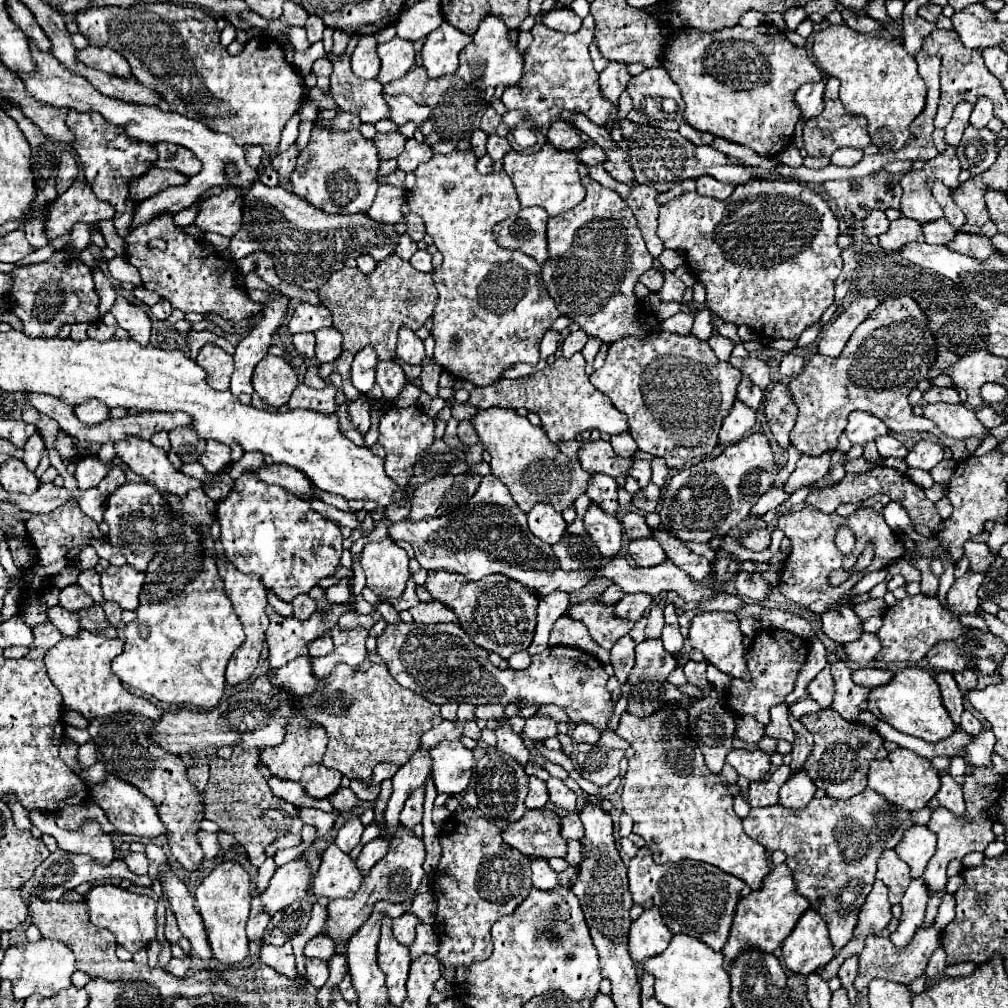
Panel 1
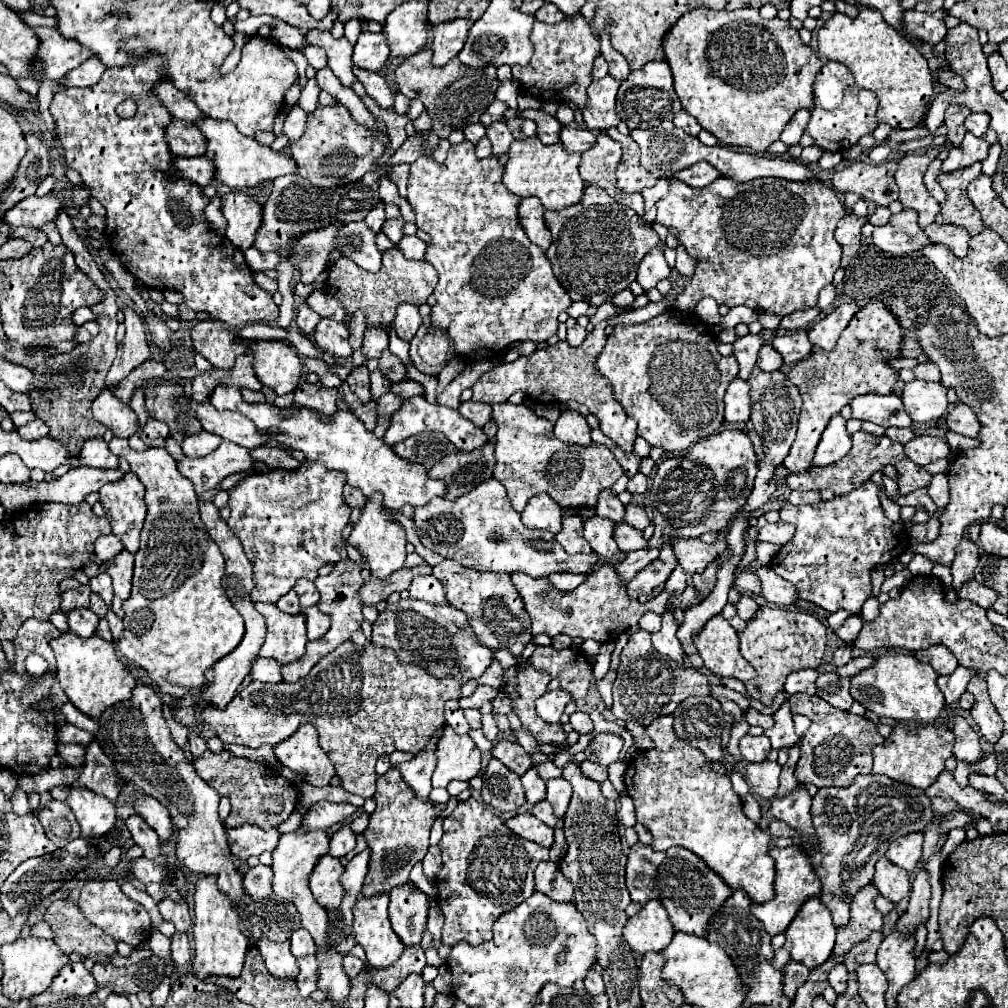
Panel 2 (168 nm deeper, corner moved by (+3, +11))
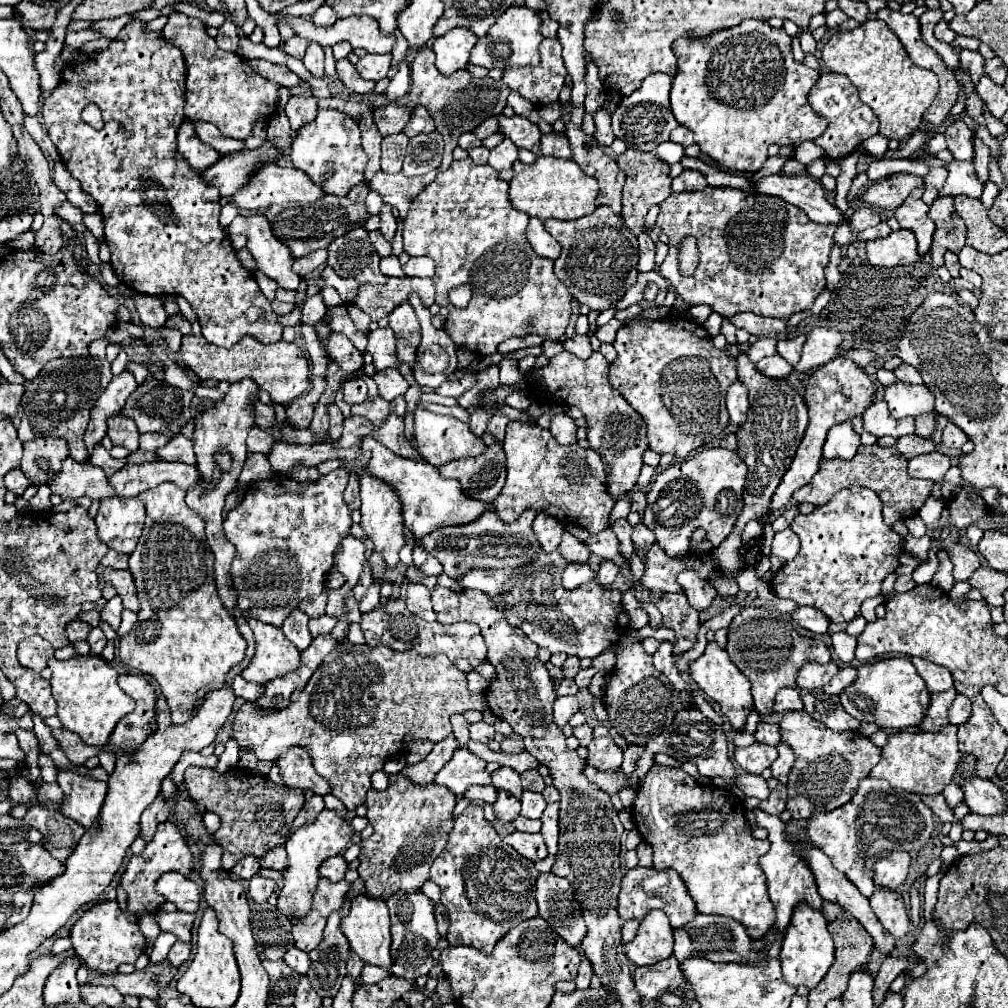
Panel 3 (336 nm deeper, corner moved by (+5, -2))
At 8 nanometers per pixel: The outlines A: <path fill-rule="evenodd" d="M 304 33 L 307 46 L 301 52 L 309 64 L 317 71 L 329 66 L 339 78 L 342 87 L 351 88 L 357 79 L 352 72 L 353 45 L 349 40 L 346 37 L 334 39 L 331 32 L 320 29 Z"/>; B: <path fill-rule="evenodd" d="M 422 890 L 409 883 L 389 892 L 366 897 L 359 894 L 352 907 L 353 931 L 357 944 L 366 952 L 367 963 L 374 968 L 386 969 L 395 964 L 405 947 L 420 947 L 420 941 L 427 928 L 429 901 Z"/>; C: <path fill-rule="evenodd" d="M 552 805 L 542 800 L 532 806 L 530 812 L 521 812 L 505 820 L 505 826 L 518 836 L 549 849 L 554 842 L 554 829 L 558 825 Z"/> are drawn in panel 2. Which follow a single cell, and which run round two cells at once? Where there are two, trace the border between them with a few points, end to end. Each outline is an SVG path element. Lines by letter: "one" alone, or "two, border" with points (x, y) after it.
A: two, border (307, 45), (317, 44), (325, 52), (327, 64)
B: two, border (389, 893), (388, 918), (392, 931), (405, 946)
C: two, border (530, 811), (537, 819), (540, 819), (552, 828)

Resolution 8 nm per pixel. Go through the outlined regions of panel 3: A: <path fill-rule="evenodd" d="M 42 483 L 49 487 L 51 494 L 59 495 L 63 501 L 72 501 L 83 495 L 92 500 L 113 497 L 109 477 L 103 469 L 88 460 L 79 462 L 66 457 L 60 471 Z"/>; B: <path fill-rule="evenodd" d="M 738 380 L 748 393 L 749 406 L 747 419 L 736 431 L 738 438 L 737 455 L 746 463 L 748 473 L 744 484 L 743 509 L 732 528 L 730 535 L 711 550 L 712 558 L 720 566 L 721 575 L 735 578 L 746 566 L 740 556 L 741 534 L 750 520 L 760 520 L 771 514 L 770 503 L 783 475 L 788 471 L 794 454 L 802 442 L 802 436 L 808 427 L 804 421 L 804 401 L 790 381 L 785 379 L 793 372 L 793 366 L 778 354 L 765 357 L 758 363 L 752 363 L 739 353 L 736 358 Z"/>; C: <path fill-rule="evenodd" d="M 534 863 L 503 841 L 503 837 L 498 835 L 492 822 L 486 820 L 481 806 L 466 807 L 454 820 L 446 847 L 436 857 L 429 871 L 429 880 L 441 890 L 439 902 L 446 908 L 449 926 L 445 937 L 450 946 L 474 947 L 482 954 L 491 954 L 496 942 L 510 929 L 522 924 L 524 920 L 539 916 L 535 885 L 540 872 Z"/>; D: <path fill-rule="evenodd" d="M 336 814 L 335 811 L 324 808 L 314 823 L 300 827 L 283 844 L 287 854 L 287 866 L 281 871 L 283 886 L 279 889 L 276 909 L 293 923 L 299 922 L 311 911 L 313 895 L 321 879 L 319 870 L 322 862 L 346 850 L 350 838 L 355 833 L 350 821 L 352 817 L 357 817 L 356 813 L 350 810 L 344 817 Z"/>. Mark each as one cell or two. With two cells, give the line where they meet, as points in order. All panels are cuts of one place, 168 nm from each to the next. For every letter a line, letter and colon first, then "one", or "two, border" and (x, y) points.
A: one
B: two, border (755, 364), (755, 368), (759, 372), (771, 378), (784, 378)
C: one
D: one

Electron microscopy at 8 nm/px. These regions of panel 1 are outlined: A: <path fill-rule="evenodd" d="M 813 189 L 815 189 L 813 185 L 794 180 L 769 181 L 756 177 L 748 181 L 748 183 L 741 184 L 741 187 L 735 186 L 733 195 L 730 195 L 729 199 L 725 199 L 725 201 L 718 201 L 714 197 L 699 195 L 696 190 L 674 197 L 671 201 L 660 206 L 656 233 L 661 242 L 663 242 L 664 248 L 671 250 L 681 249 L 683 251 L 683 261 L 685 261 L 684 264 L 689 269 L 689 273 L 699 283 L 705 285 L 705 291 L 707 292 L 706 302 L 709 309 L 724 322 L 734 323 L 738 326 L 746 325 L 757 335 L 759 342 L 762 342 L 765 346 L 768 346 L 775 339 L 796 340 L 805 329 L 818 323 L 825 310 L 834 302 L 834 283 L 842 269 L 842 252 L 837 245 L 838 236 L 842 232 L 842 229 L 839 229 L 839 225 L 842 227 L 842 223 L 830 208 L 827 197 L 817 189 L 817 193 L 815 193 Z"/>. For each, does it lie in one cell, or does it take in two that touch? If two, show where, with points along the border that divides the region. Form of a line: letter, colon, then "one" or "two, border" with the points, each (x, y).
A: one

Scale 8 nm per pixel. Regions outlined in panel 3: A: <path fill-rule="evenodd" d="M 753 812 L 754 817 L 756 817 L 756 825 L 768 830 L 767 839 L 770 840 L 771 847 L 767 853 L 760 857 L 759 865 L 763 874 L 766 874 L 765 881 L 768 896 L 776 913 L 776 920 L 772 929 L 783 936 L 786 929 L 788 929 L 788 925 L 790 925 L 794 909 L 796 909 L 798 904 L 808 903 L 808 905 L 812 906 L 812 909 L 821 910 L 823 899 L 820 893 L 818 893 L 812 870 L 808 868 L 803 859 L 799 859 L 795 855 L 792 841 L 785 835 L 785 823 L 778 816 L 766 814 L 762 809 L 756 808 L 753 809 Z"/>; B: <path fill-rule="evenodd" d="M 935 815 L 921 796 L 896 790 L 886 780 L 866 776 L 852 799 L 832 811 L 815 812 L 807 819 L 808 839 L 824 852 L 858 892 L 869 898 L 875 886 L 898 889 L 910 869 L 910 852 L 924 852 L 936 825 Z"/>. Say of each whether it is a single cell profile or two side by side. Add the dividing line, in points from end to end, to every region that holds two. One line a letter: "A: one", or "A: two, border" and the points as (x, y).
A: one
B: two, border (908, 854), (905, 851), (895, 849), (881, 858), (873, 866), (873, 882), (875, 885)

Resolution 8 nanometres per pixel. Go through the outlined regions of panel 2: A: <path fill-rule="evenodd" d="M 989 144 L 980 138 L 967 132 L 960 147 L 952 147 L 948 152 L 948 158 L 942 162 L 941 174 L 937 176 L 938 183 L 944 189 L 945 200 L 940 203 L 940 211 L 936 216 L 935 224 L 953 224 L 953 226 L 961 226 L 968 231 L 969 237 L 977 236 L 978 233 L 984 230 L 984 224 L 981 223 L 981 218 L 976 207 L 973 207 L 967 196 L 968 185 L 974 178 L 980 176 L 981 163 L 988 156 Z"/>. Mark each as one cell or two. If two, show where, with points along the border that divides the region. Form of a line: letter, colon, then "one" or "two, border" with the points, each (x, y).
A: two, border (980, 163), (974, 162), (968, 167), (941, 173)

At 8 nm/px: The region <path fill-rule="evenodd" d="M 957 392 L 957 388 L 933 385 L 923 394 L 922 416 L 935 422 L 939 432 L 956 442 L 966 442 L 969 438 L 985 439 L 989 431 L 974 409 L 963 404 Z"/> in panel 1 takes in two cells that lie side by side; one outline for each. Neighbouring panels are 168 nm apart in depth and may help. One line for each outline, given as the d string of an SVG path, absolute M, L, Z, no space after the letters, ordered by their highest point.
M933 385L923 394L923 403L947 403L951 405L963 405L963 401L959 399L957 388L952 387L936 387Z
M925 404L922 416L935 422L939 432L956 442L966 442L969 438L985 439L989 431L979 421L974 409L966 406L967 404Z

